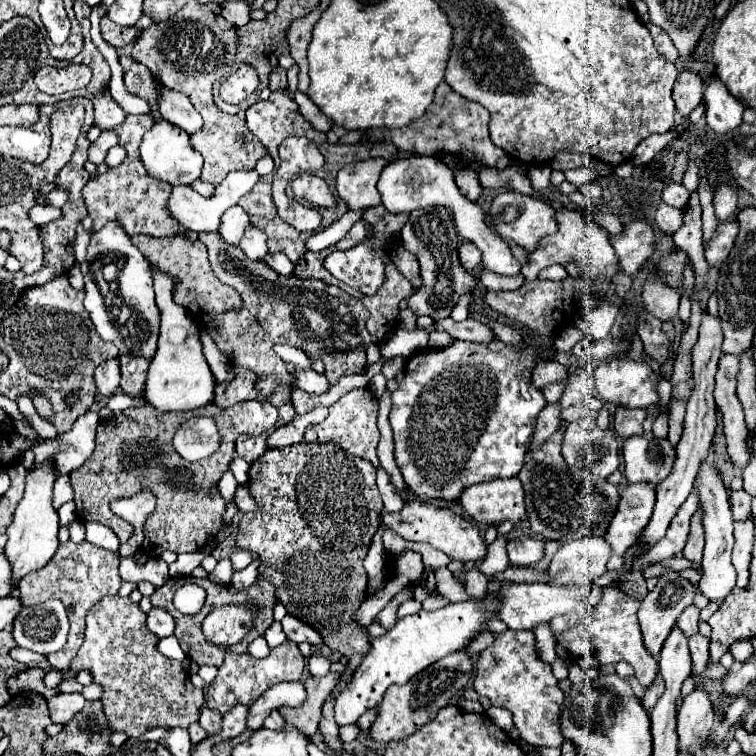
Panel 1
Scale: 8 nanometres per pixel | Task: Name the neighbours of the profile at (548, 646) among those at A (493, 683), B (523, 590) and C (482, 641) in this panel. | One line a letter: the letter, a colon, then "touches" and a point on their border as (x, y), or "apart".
A: touches (536, 652)
B: touches (540, 624)
C: apart

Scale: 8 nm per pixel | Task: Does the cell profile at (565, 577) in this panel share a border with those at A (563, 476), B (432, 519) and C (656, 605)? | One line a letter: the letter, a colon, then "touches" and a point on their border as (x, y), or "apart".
A: touches (574, 540)
B: apart
C: apart

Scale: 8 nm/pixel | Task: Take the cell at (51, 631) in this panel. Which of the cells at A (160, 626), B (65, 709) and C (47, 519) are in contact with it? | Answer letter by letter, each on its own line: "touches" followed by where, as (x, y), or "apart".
A: apart
B: apart
C: apart

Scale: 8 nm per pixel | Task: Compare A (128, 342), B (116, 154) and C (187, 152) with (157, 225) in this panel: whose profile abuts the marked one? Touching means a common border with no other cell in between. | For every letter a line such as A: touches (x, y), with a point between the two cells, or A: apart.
A: touches (118, 222)
B: touches (124, 157)
C: touches (144, 163)

